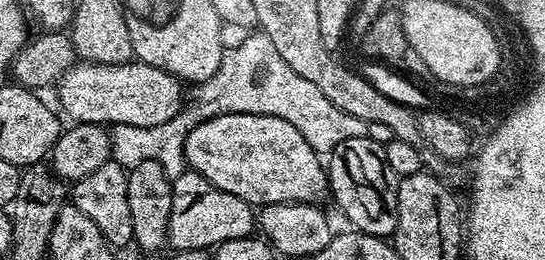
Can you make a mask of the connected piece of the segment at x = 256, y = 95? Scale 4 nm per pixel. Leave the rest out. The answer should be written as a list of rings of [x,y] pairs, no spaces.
[[[252,31],[245,41],[229,48],[224,54],[222,63],[216,74],[199,86],[196,98],[185,104],[180,112],[180,121],[172,125],[172,169],[185,172],[184,141],[188,132],[199,121],[209,121],[219,113],[253,113],[254,115],[274,115],[278,119],[286,119],[293,127],[302,131],[302,139],[310,143],[317,153],[331,153],[342,139],[354,139],[368,135],[368,122],[354,119],[354,115],[346,115],[314,83],[309,83],[298,75],[298,71],[290,71],[282,60],[282,55],[274,51],[274,43],[268,41],[268,36],[262,31]]]

